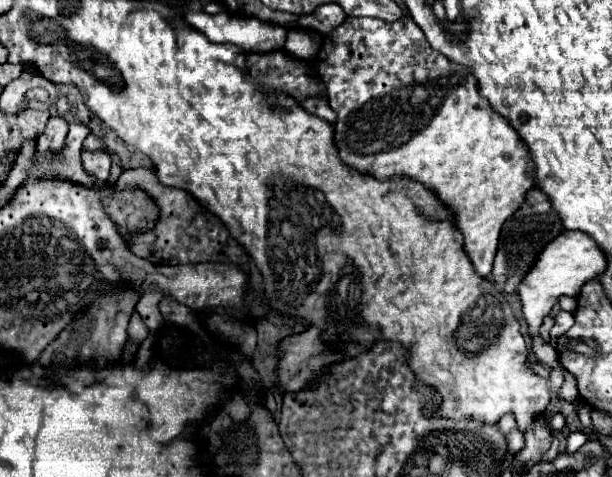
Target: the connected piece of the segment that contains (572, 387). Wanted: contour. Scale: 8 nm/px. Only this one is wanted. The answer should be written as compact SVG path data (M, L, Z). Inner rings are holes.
M566 372L564 384L562 384L560 392L558 392L558 398L564 400L564 402L568 402L568 404L572 404L578 398L578 390L576 390L576 384L574 384L574 376L570 376L568 372Z

